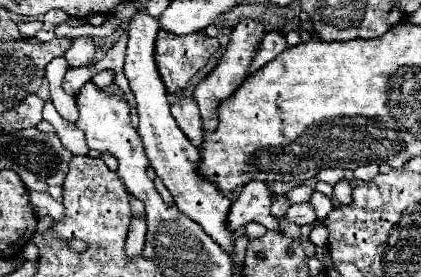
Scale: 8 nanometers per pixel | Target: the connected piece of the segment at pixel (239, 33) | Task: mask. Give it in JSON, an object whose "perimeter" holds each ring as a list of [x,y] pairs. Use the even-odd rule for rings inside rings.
{"perimeter":[[[243,19],[243,21],[231,31],[229,47],[227,47],[225,55],[221,57],[219,65],[213,69],[213,73],[211,73],[207,79],[203,79],[203,81],[197,85],[197,89],[195,89],[195,93],[193,93],[193,99],[195,99],[195,103],[197,103],[199,111],[201,111],[201,121],[203,121],[201,127],[203,127],[205,131],[215,131],[217,119],[219,119],[219,117],[217,117],[217,107],[221,105],[221,101],[229,99],[229,97],[239,89],[239,85],[245,81],[247,67],[249,67],[253,55],[257,53],[257,47],[259,47],[261,37],[263,37],[263,23],[257,23],[257,21],[253,21],[253,19]]]}

